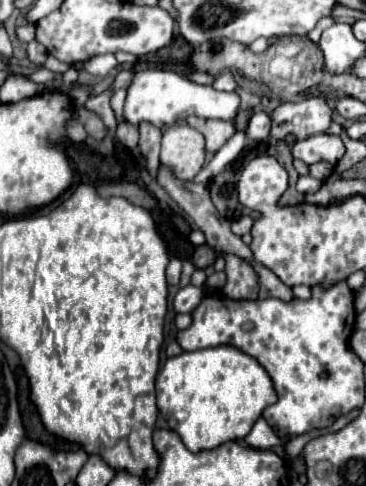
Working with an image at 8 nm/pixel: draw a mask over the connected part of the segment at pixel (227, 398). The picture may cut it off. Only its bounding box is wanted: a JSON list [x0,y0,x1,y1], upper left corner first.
[156,345,278,453]

